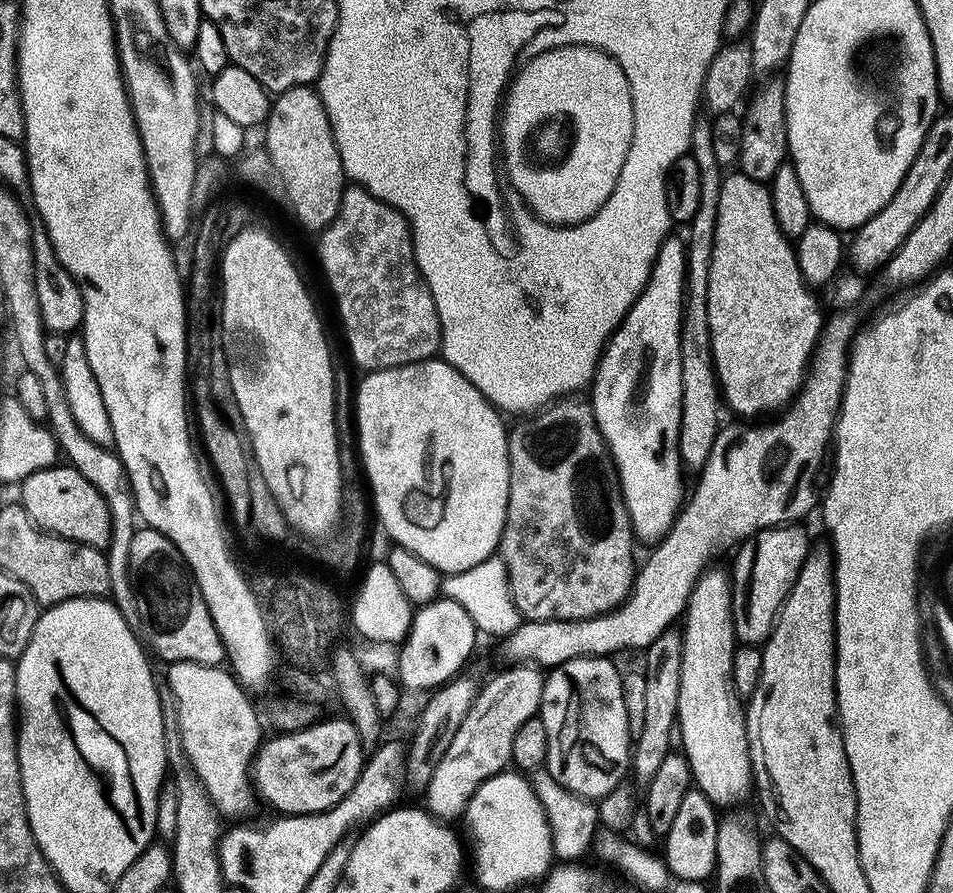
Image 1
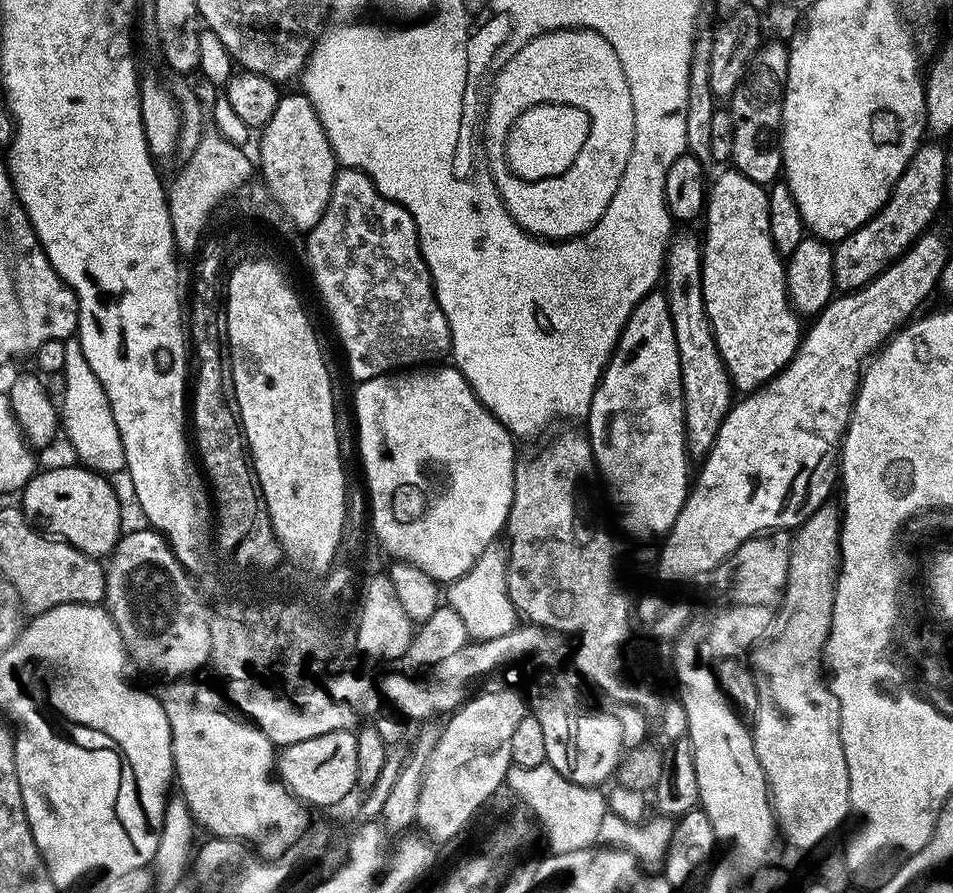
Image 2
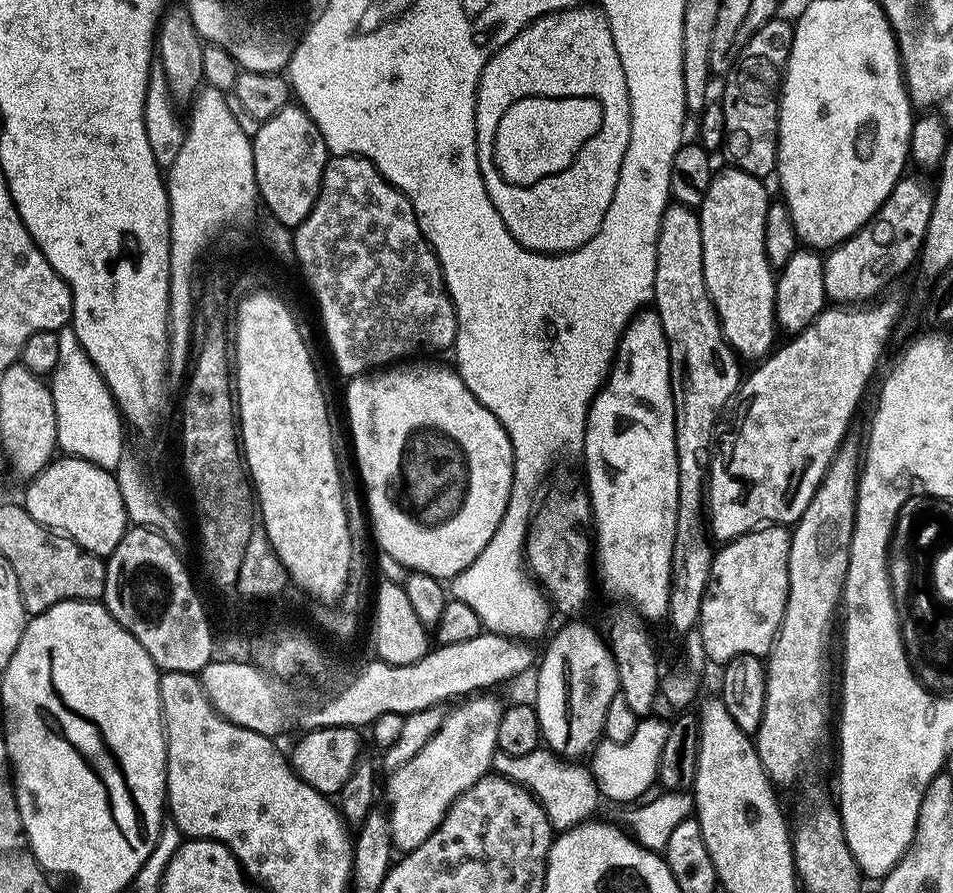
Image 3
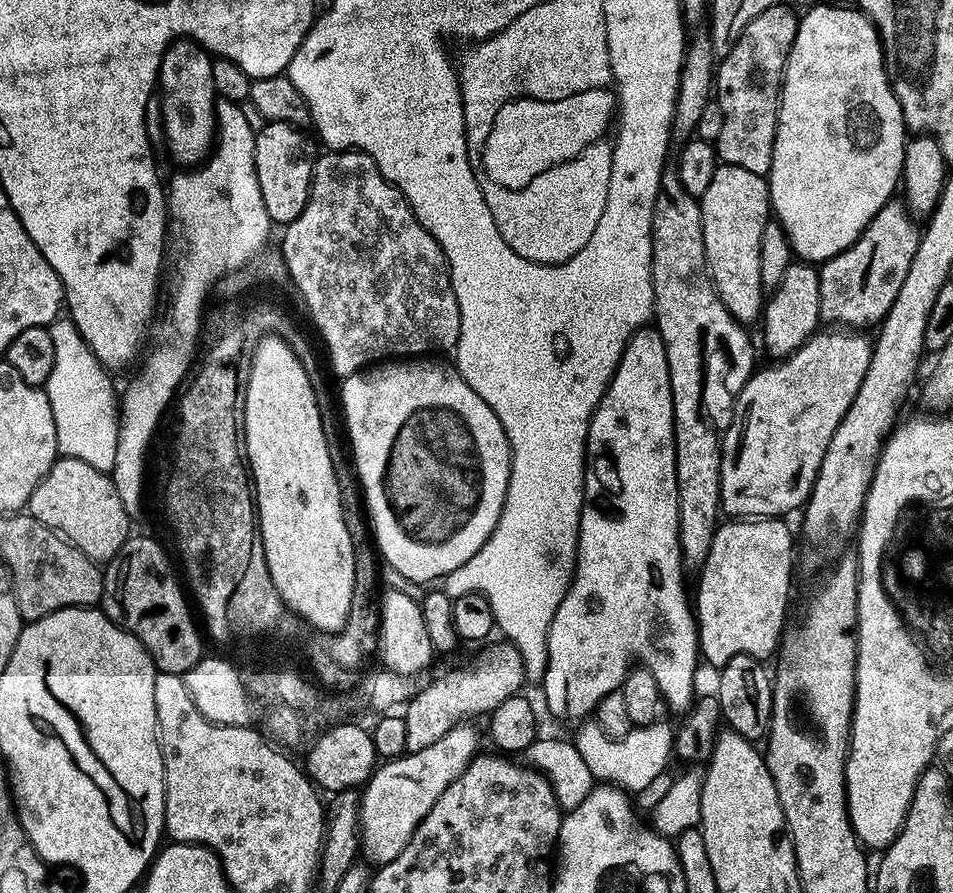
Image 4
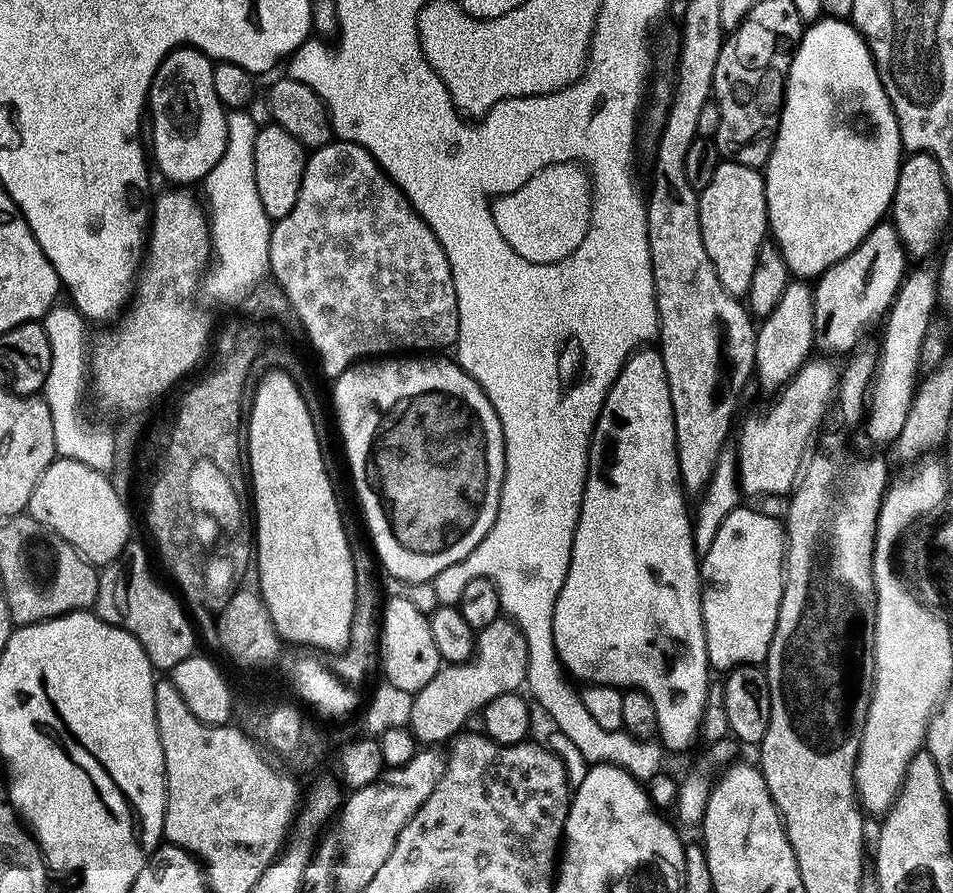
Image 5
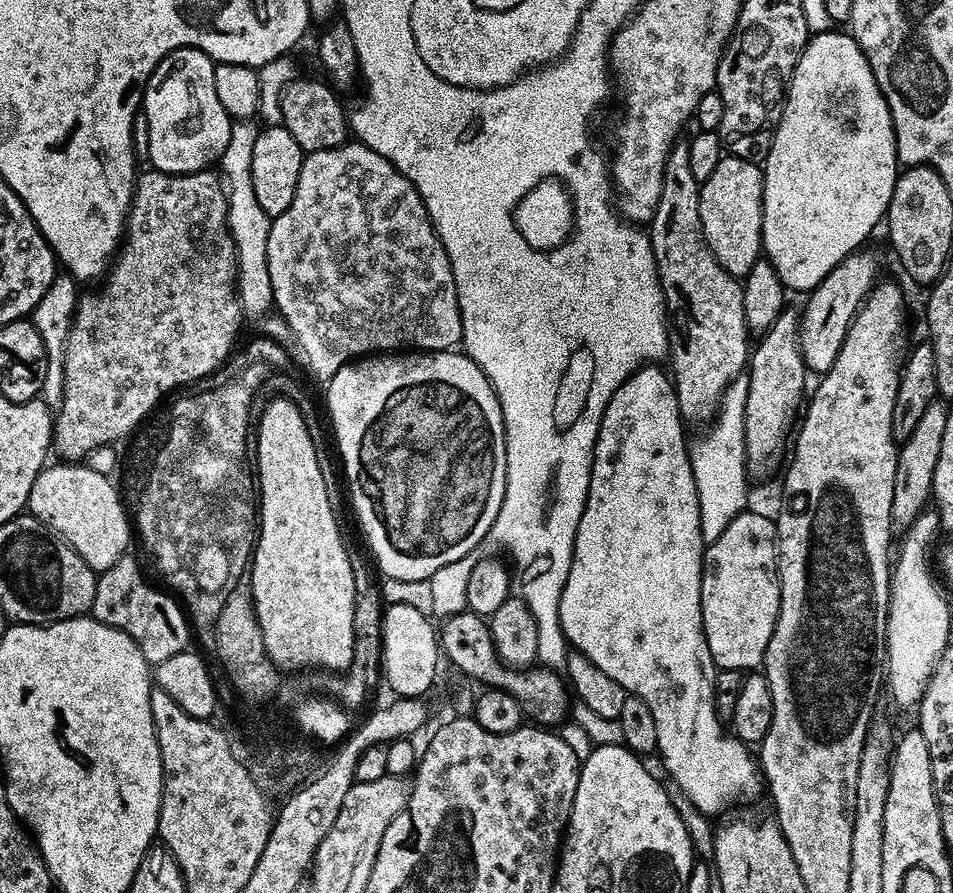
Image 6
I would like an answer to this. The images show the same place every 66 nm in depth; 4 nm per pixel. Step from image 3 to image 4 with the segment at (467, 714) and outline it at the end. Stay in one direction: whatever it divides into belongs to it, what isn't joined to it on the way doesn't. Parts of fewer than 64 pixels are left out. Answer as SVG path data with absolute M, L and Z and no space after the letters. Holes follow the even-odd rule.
M468 722L457 724L432 746L426 746L424 750L409 752L397 756L394 760L381 763L376 771L368 777L363 785L360 798L359 837L363 855L368 855L373 860L373 865L389 864L394 862L394 858L398 858L398 854L402 854L406 842L410 842L410 838L422 822L422 818L426 818L430 806L434 806L434 802L438 802L442 790L446 790L446 786L450 786L450 782L454 778L458 778L458 774L462 774L462 770L466 770L466 766L473 756L477 755L479 748L476 747L479 746L480 740L471 726L473 725Z

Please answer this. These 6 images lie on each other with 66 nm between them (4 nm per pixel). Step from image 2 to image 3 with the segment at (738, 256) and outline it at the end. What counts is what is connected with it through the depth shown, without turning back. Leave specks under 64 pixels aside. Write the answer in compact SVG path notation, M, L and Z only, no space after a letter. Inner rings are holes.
M727 166L715 173L710 182L710 190L706 190L706 198L700 203L698 215L700 217L700 229L702 230L702 270L706 278L706 290L710 294L710 302L716 311L716 317L720 320L722 326L722 334L728 340L728 345L736 351L737 357L743 358L745 361L759 362L773 351L774 345L777 343L776 332L778 333L778 325L776 323L776 277L777 273L770 266L770 262L766 258L766 210L770 203L770 195L764 189L765 181L761 177L754 174L746 174L746 170L735 166Z

